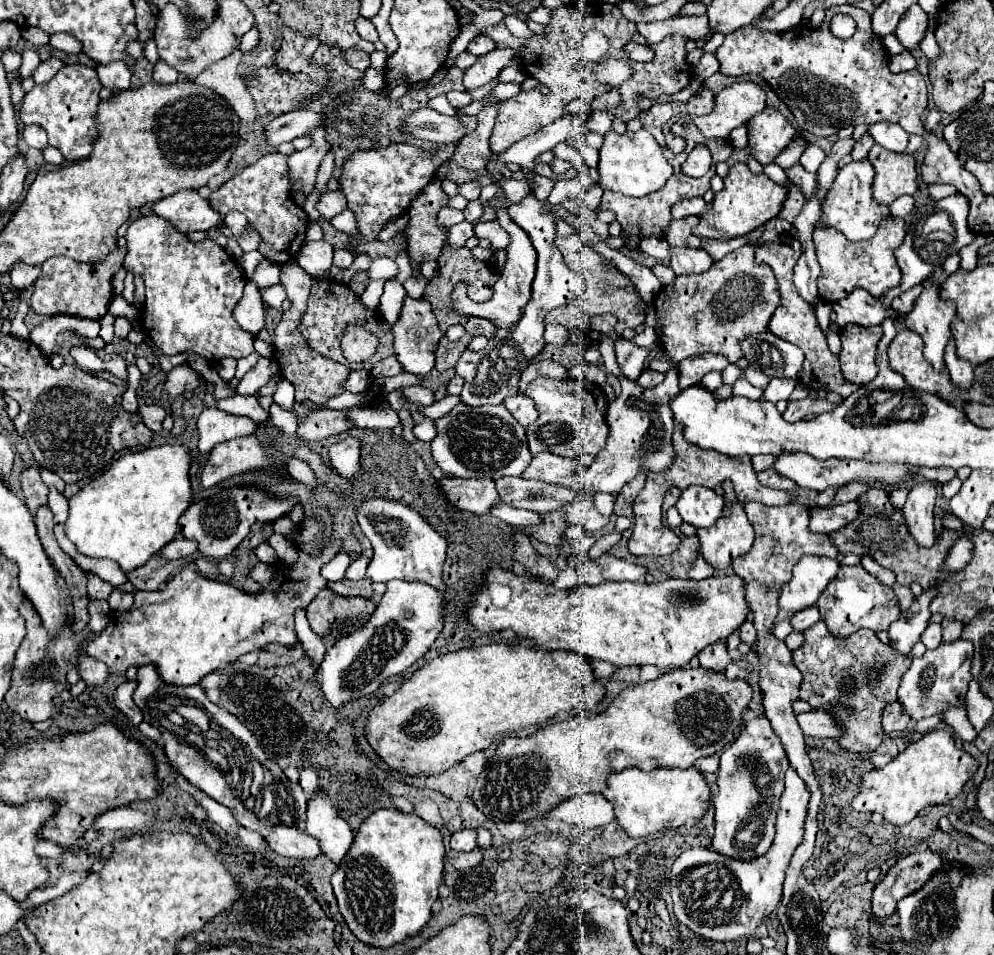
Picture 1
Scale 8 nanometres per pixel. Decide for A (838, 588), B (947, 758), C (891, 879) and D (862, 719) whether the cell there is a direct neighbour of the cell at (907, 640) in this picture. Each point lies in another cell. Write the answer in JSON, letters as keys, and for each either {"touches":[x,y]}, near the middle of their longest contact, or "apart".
{"A":{"touches":[895,621]},"B":"apart","C":"apart","D":{"touches":[898,652]}}

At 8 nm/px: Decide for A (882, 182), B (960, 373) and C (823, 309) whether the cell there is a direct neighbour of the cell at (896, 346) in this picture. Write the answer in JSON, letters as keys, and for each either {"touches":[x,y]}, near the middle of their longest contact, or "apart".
{"A":"apart","B":{"touches":[952,384]},"C":"apart"}

